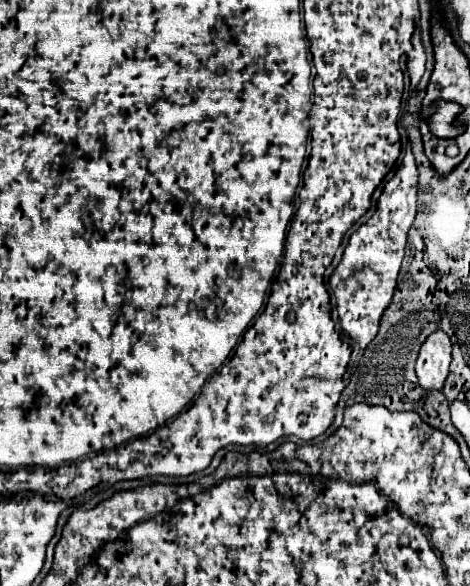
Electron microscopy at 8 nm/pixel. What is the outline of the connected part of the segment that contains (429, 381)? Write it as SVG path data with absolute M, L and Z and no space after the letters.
M437 330L427 336L417 358L417 378L425 390L441 390L449 374L451 340L445 332Z

